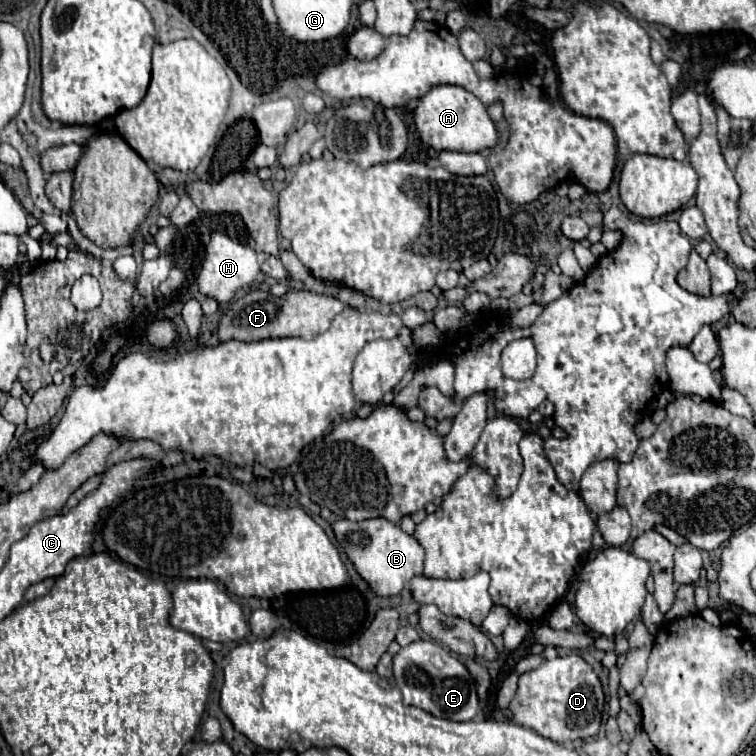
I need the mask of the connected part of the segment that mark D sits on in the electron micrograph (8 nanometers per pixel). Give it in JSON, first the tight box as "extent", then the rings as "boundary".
{"extent":[508,655,604,741],"boundary":[[[568,655],[558,659],[544,659],[536,669],[526,671],[518,679],[518,691],[508,707],[514,715],[514,723],[534,729],[542,737],[548,737],[552,741],[574,741],[574,739],[588,739],[594,737],[600,729],[602,721],[602,709],[604,709],[604,693],[598,675],[592,671],[592,667],[580,657],[580,655]]]}

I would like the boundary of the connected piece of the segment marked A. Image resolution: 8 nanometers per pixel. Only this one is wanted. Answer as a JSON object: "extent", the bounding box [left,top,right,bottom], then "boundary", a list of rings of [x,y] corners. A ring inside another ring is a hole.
{"extent":[414,85,502,153],"boundary":[[[438,85],[432,87],[418,103],[414,111],[414,121],[418,135],[424,143],[434,147],[436,151],[470,151],[480,153],[498,145],[502,131],[490,119],[486,105],[474,97],[470,91],[456,85]]]}

